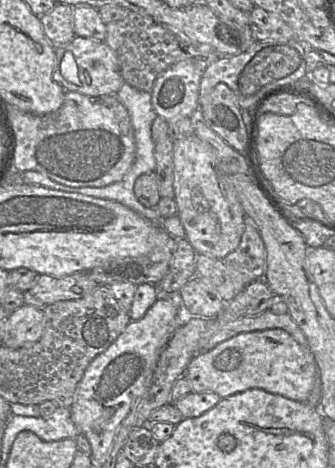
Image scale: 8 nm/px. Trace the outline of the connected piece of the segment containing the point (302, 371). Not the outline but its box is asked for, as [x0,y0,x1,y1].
[184,329,317,402]

